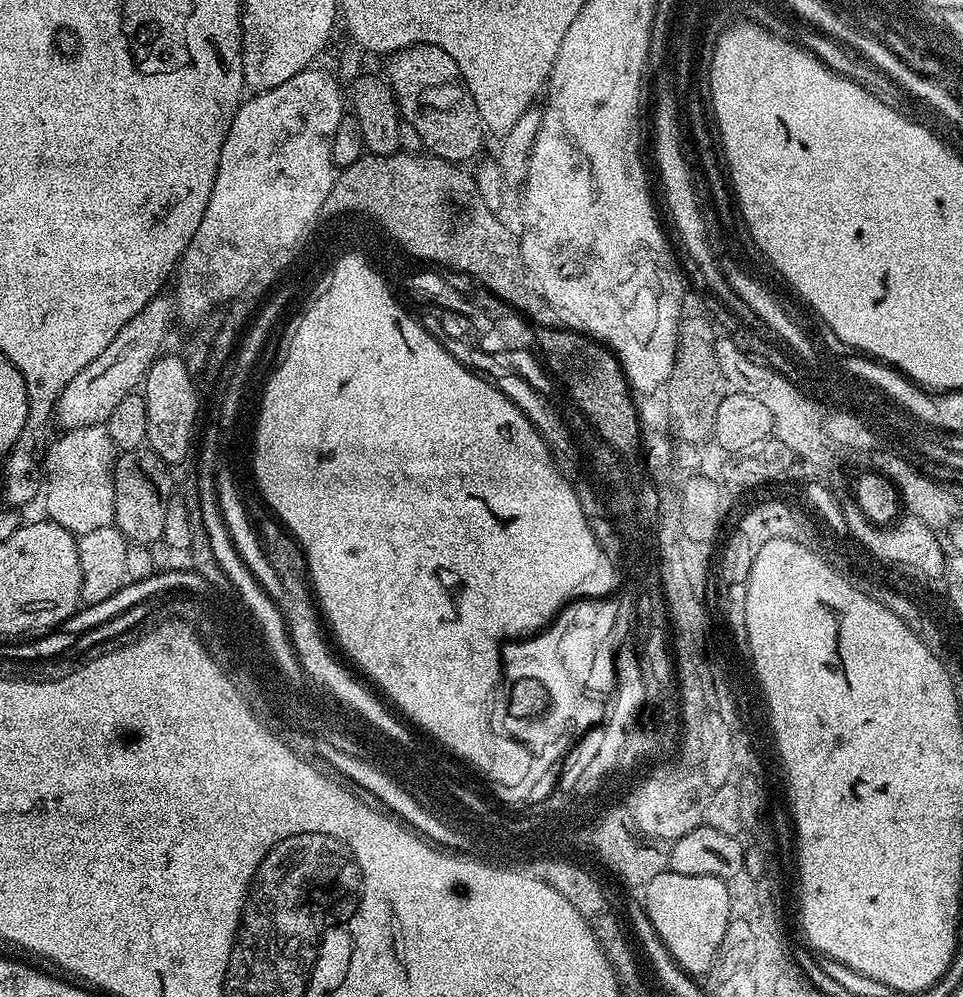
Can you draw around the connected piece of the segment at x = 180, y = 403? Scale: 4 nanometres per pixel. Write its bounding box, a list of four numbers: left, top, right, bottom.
[142,355,200,466]

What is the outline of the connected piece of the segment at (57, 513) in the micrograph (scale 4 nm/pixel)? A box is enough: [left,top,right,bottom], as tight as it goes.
[42,422,114,538]

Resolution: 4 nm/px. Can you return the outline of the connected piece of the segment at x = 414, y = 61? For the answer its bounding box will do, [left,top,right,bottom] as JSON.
[386,44,486,161]

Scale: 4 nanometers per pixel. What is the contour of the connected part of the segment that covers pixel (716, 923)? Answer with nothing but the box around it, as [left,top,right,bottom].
[642,870,734,977]

